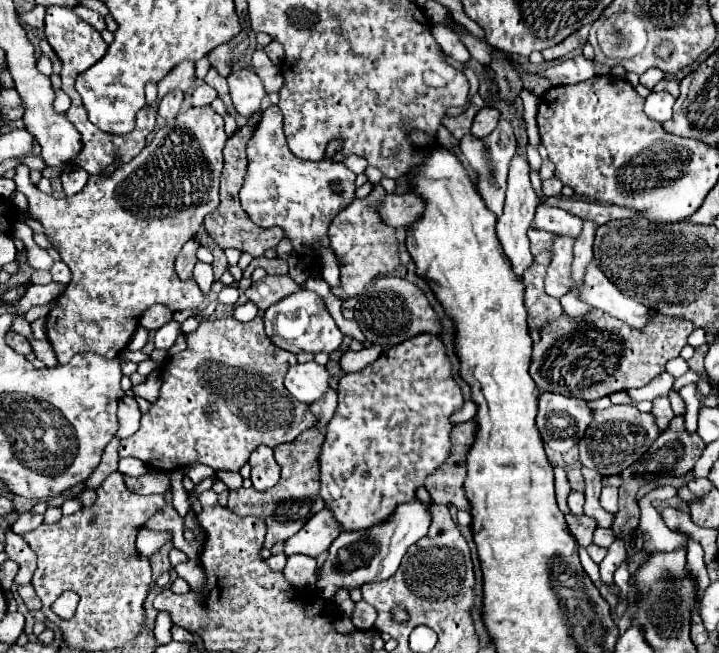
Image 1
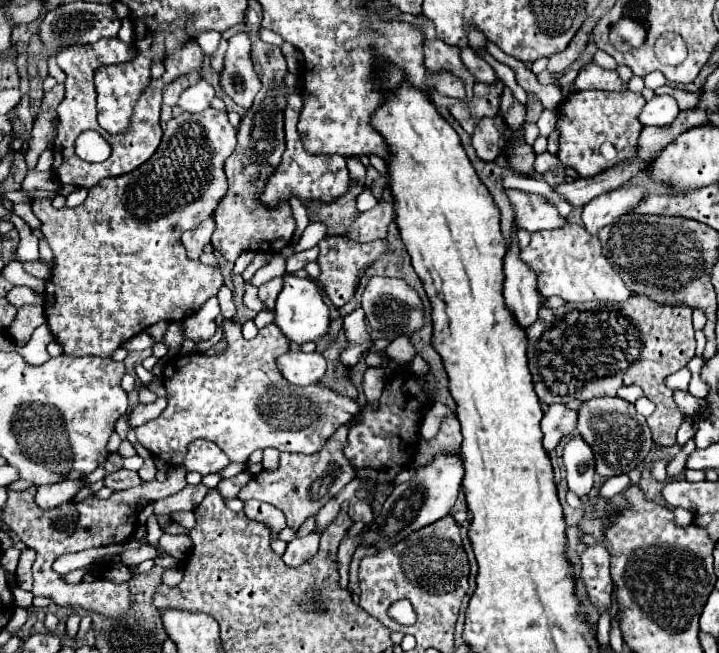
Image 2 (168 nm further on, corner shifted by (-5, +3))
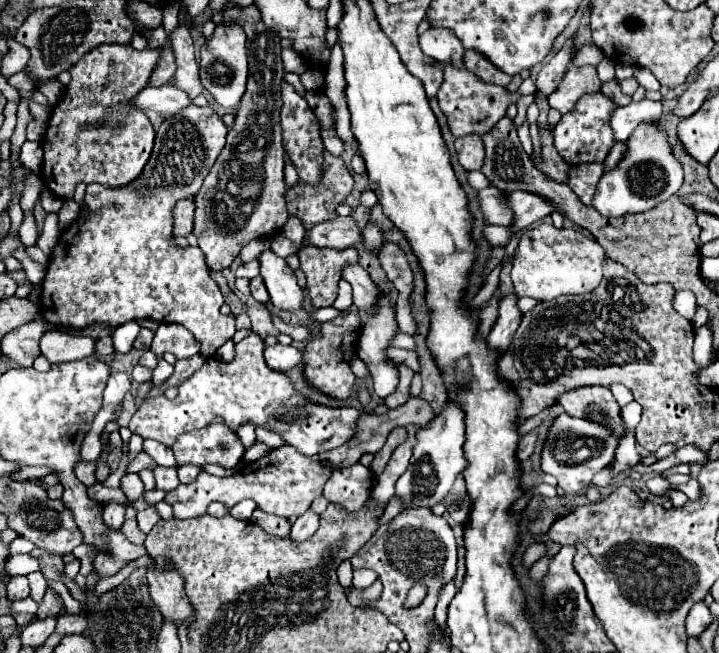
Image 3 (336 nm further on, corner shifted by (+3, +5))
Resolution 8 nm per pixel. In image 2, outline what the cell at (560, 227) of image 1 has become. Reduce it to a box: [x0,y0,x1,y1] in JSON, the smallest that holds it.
[506,189,566,233]

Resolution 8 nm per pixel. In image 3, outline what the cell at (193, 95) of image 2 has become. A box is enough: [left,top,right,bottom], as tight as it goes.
[134,85,192,115]

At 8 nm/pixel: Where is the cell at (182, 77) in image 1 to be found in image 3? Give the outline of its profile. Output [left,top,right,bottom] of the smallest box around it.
[42,45,162,199]

